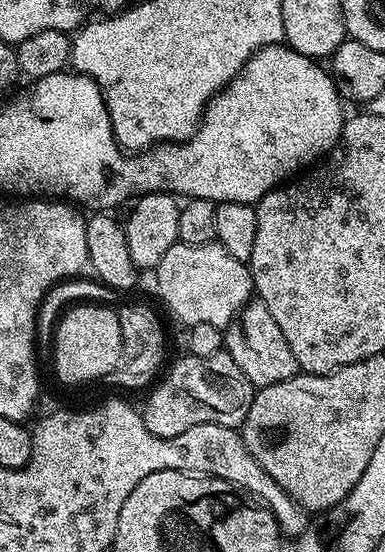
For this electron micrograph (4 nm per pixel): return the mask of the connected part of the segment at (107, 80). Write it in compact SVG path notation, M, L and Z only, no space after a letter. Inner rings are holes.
M249 21L249 25L241 25L241 29L253 29L253 37L249 37L249 41L245 41L245 45L233 45L233 41L229 41L229 45L221 45L221 41L201 41L201 45L197 45L197 41L193 41L193 33L80 33L72 38L73 55L71 65L78 73L82 73L84 77L89 77L101 88L101 94L105 97L105 106L109 112L111 119L111 127L113 134L117 140L117 144L126 151L144 151L154 145L162 143L172 143L175 141L188 141L197 131L197 124L201 122L201 116L205 114L205 107L210 99L220 93L222 89L228 85L234 75L245 66L247 59L251 59L251 55L257 52L262 45L275 45L285 40L285 32L283 31L283 21Z

